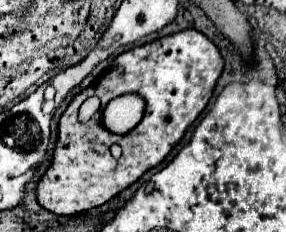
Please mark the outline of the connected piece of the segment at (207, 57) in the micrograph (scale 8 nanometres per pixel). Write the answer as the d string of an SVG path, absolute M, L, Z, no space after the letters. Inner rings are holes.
M194 28L122 52L114 68L96 86L88 88L86 96L98 96L102 106L106 106L112 98L138 94L144 98L144 118L124 136L104 130L102 118L90 118L82 124L78 122L78 108L84 102L84 92L78 94L60 118L60 138L54 148L54 160L38 182L38 202L54 214L72 216L102 206L134 184L144 172L158 166L170 154L188 126L208 106L222 68L224 60L216 44ZM112 144L120 144L124 150L118 160L110 154Z

